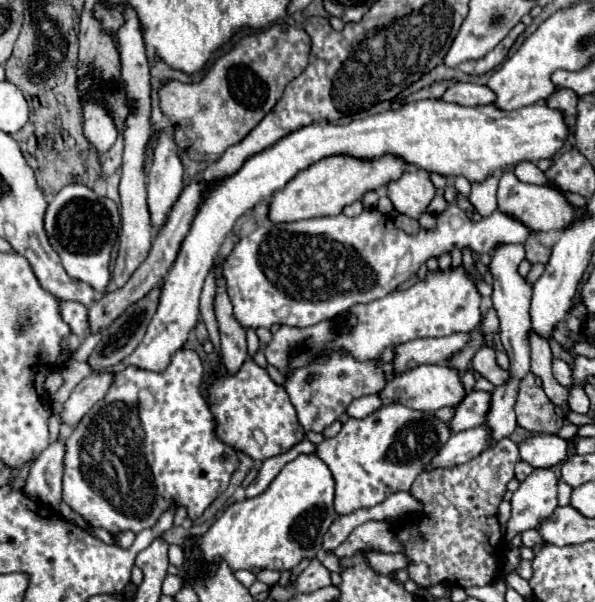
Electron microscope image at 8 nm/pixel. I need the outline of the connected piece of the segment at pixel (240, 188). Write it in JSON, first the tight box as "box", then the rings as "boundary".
{"box":[50,100,568,414],"boundary":[[[442,100],[408,102],[398,110],[374,114],[350,124],[316,122],[296,132],[290,132],[270,148],[250,156],[236,174],[220,178],[206,186],[190,230],[180,244],[178,256],[170,272],[166,274],[158,310],[140,346],[120,364],[102,370],[94,370],[90,364],[70,358],[62,368],[64,386],[50,396],[52,412],[58,414],[62,410],[62,404],[68,400],[72,388],[88,376],[120,372],[126,366],[162,372],[170,364],[170,356],[184,346],[198,322],[198,300],[204,278],[214,266],[214,258],[224,238],[234,228],[236,220],[246,210],[252,210],[256,204],[268,200],[276,190],[282,190],[300,170],[306,170],[310,164],[338,154],[354,156],[368,162],[378,160],[384,154],[396,154],[406,164],[414,164],[426,172],[436,172],[442,176],[464,176],[470,182],[484,182],[498,168],[514,166],[522,160],[538,162],[542,158],[552,158],[562,148],[566,134],[568,126],[564,122],[564,114],[548,108],[546,102],[536,102],[532,106],[504,112],[498,110],[494,104],[468,108],[460,104],[448,104]]]}

